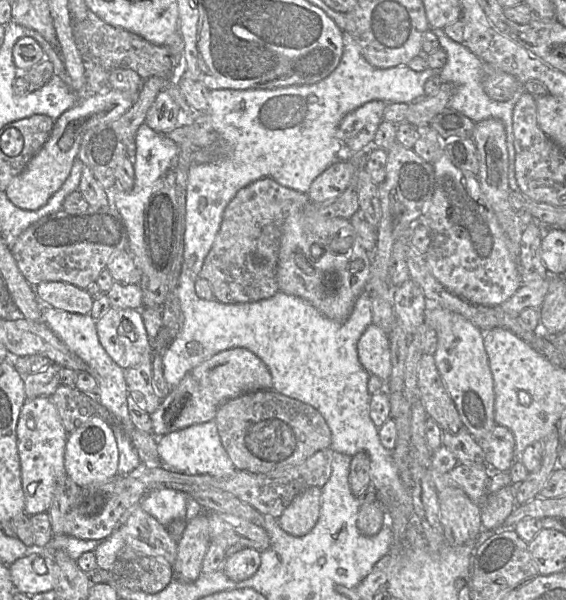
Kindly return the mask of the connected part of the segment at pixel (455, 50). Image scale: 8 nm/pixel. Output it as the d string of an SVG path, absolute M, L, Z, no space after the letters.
M433 31L439 39L440 47L447 53L447 62L445 66L439 71L439 76L442 83L452 83L455 86L455 93L451 97L447 107L453 108L464 114L472 121L479 122L489 118L496 118L503 122L507 135L507 148L509 155L508 181L509 187L514 192L520 192L517 184L515 172L515 146L514 146L514 132L513 132L513 110L519 98L526 92L525 86L522 85L514 96L504 102L495 101L491 99L483 88L484 62L472 53L464 44L453 41L447 35L442 36L439 31Z

